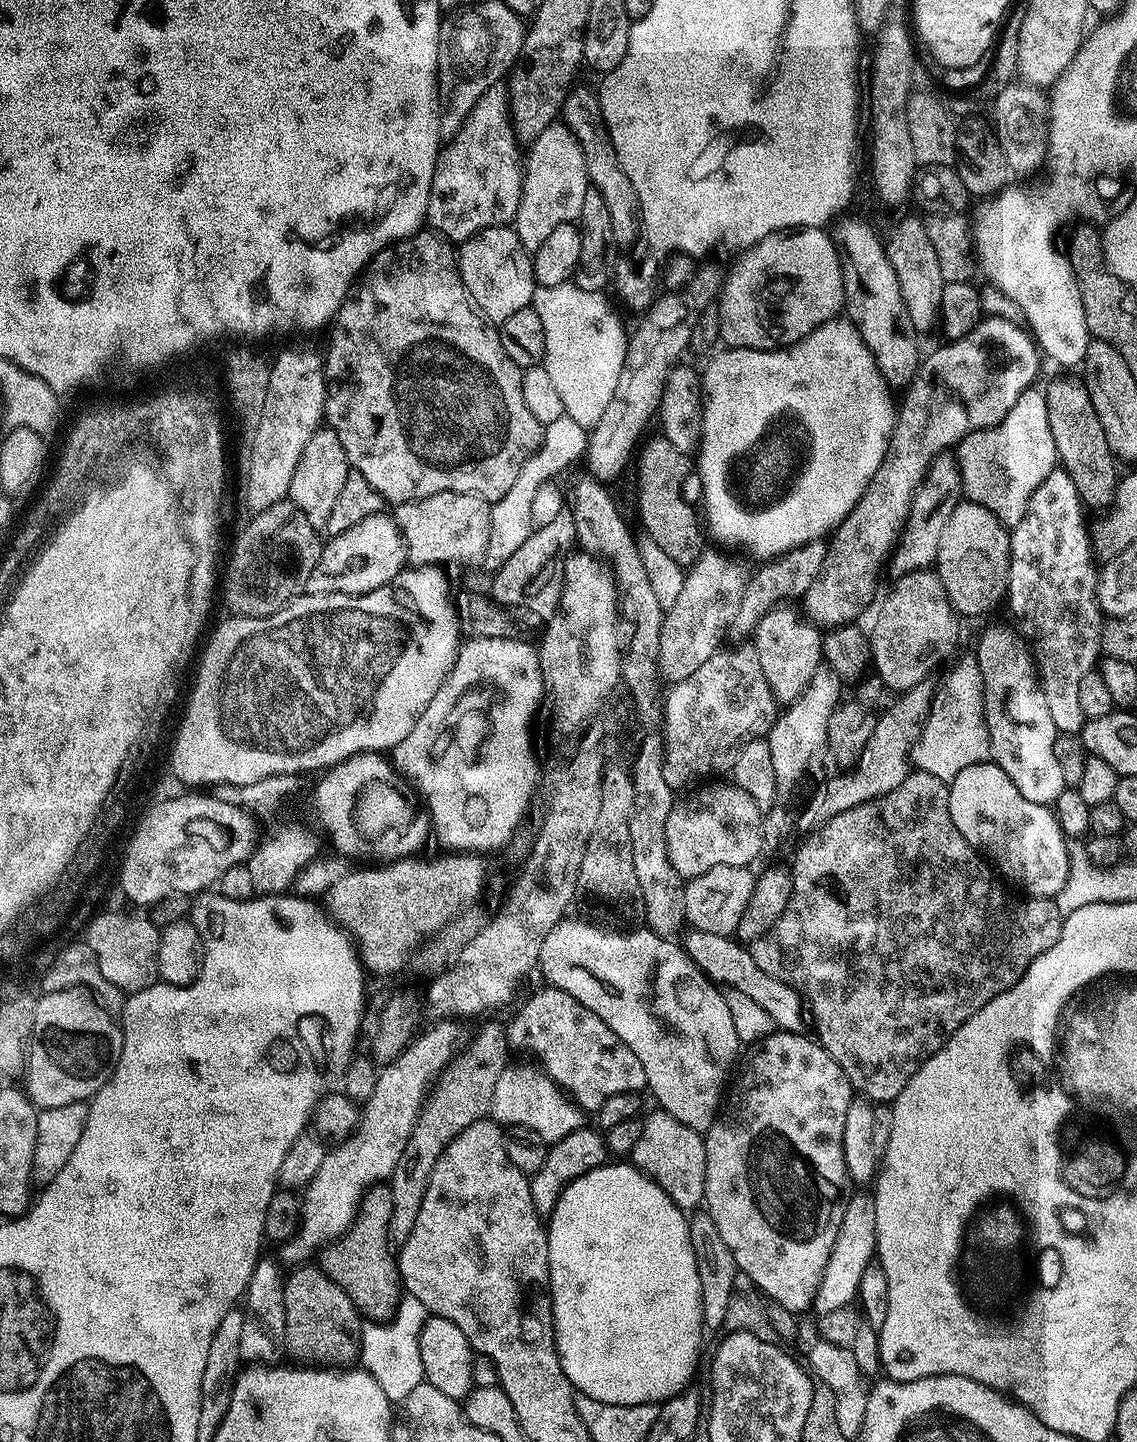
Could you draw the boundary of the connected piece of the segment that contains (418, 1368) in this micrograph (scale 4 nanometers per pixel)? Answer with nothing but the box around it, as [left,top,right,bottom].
[359,1294,429,1402]

